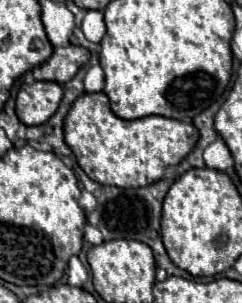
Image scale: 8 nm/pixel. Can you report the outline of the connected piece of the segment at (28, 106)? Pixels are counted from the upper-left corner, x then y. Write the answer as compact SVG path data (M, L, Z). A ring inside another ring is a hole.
M32 82L22 86L16 98L16 114L28 126L44 124L62 100L62 86L58 82Z

